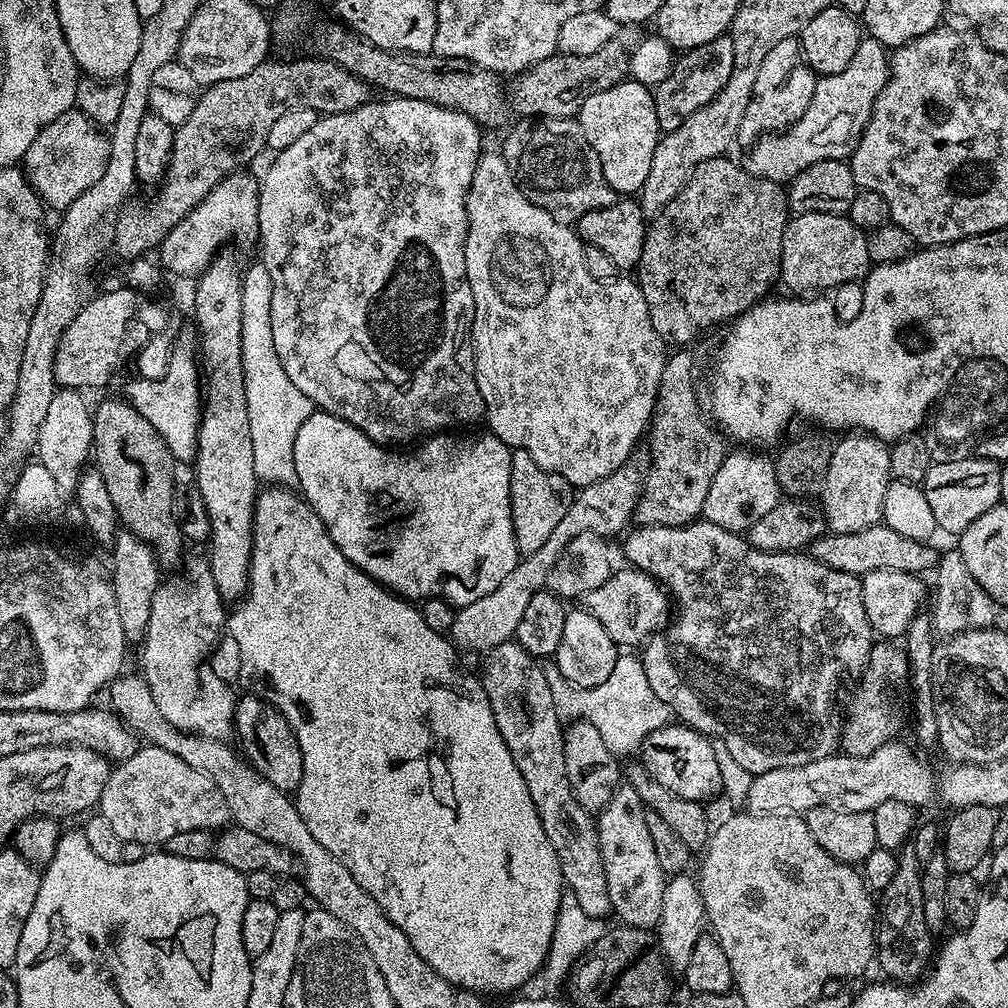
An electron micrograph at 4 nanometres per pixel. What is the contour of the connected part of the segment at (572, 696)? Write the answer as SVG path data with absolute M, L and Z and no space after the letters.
M620 654L608 681L600 686L583 690L577 690L565 681L555 666L545 667L544 673L561 717L588 720L594 726L594 730L602 734L606 746L610 746L610 750L614 753L639 753L644 739L654 730L663 728L669 723L670 713L666 702L662 702L654 694L654 690L650 690L644 661L639 655Z

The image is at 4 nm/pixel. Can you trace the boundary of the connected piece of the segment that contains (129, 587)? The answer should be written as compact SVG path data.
M121 530L116 533L116 540L111 546L112 568L110 564L110 579L114 590L114 603L118 606L118 619L122 621L122 634L129 645L139 645L146 634L146 626L150 622L150 602L154 602L156 588L162 583L162 566L152 552L152 548L142 538L138 538L133 532Z

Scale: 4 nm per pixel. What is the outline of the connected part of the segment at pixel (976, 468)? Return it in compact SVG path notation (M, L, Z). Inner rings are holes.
M975 454L966 456L958 461L932 463L923 482L923 489L934 522L941 533L953 532L959 534L979 518L986 514L996 504L1001 503L1000 498L1000 470L1001 465L994 460L987 460Z

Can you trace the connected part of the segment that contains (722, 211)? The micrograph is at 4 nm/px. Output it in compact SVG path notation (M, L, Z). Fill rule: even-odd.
M727 155L715 156L706 162L702 162L692 171L692 177L680 187L676 195L661 212L651 217L644 233L644 245L642 246L642 258L638 258L634 269L634 279L642 290L642 298L646 298L646 310L650 310L650 322L654 330L658 330L660 337L668 346L688 346L691 340L700 336L700 331L707 324L720 324L731 322L741 316L748 308L753 308L758 301L765 299L773 291L771 290L780 280L780 263L782 262L782 234L786 230L790 219L788 207L788 193L773 180L767 180L761 176L755 176L746 171L739 163L728 160Z

